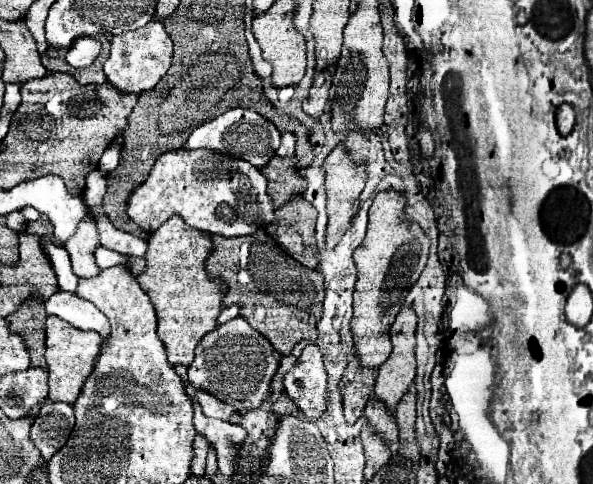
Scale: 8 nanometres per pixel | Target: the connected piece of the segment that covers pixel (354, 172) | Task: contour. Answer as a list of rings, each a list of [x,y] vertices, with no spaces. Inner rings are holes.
[[[338,144],[326,158],[324,164],[324,172],[326,172],[326,196],[328,196],[328,234],[326,234],[326,248],[332,250],[340,238],[344,236],[344,232],[350,226],[352,220],[352,208],[360,196],[360,192],[366,186],[366,170],[364,166],[358,166],[358,162],[348,154],[348,150]]]

